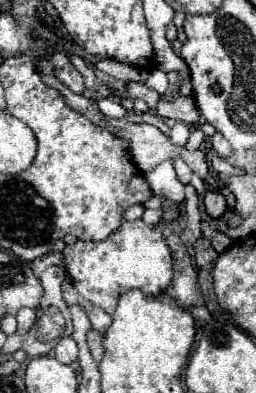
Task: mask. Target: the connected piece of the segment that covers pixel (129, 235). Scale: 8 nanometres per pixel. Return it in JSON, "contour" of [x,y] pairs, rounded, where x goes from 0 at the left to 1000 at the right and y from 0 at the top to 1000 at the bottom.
{"contour":[[[555,557],[484,562],[453,593],[438,593],[422,608],[406,608],[391,618],[297,613],[289,623],[266,623],[250,634],[250,649],[258,649],[258,679],[266,679],[273,700],[289,705],[289,725],[313,740],[313,751],[328,761],[344,761],[352,771],[398,781],[422,796],[438,796],[453,786],[461,756],[477,746],[492,746],[500,735],[539,730],[578,751],[609,751],[672,715],[672,644],[664,644],[656,618],[641,613],[633,583],[625,583],[625,573],[578,573]]]}

